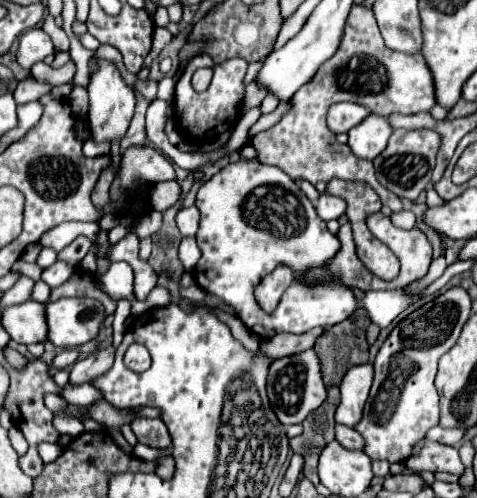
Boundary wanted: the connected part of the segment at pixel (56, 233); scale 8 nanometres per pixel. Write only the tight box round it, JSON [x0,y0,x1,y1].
[41,223,99,251]

